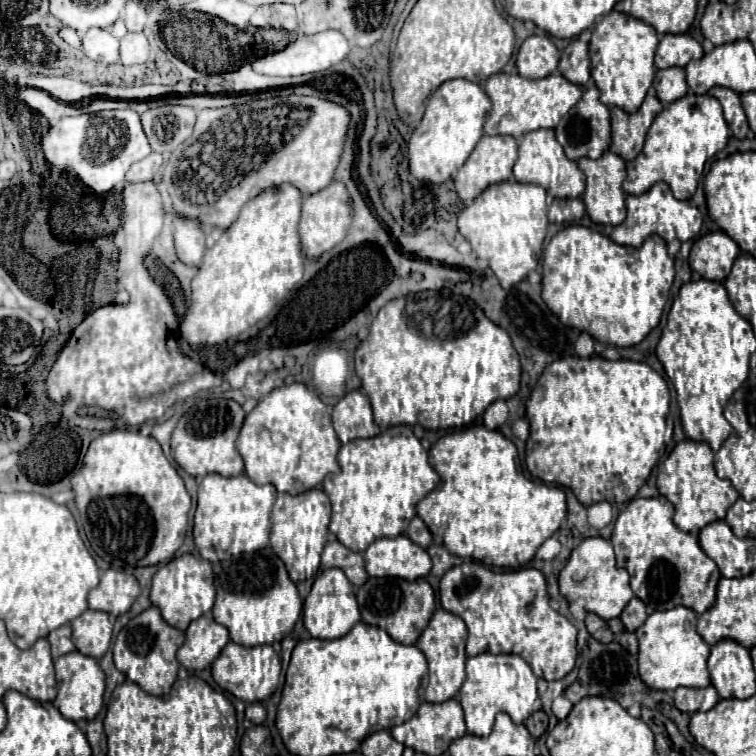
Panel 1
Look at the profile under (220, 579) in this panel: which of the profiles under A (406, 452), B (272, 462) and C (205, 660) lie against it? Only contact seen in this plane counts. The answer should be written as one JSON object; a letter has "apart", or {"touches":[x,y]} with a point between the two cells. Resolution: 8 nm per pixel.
{"A":"apart","B":"apart","C":{"touches":[221,625]}}

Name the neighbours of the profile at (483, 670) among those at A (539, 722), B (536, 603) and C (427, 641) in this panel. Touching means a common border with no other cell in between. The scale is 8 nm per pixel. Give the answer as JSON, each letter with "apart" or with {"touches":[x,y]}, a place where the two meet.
{"A":{"touches":[530,715]},"B":{"touches":[508,653]},"C":{"touches":[464,677]}}

